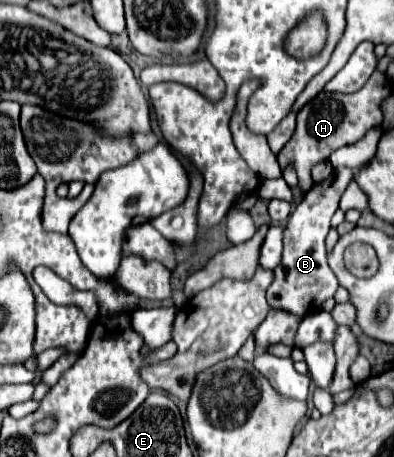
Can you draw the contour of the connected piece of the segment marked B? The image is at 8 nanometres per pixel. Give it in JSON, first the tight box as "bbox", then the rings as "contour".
{"bbox":[266,169,354,317],"contour":[[[336,169],[326,181],[314,183],[314,187],[304,195],[302,203],[288,217],[282,267],[278,265],[278,269],[274,269],[274,283],[266,293],[272,309],[288,311],[296,317],[306,317],[314,311],[320,311],[324,301],[334,297],[338,289],[338,279],[326,263],[326,235],[330,231],[330,219],[336,213],[340,197],[352,177],[354,173],[350,169]]]}

